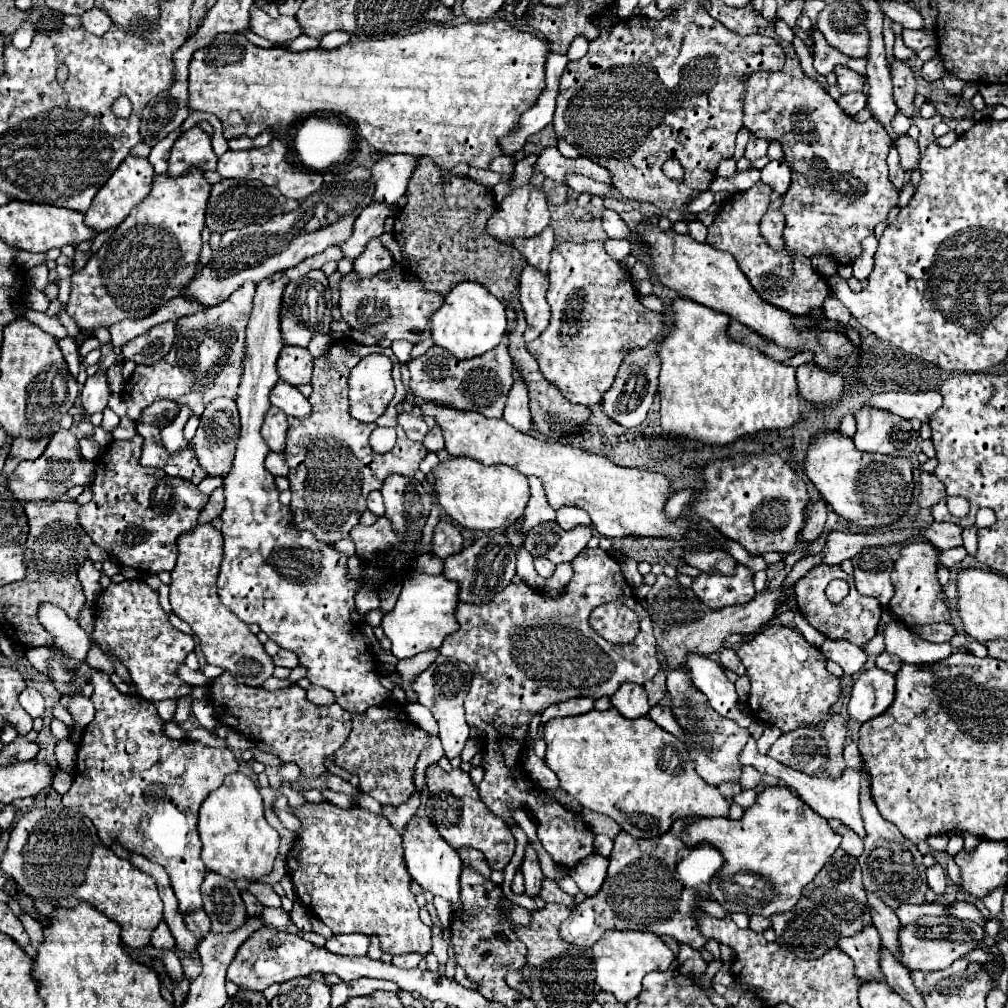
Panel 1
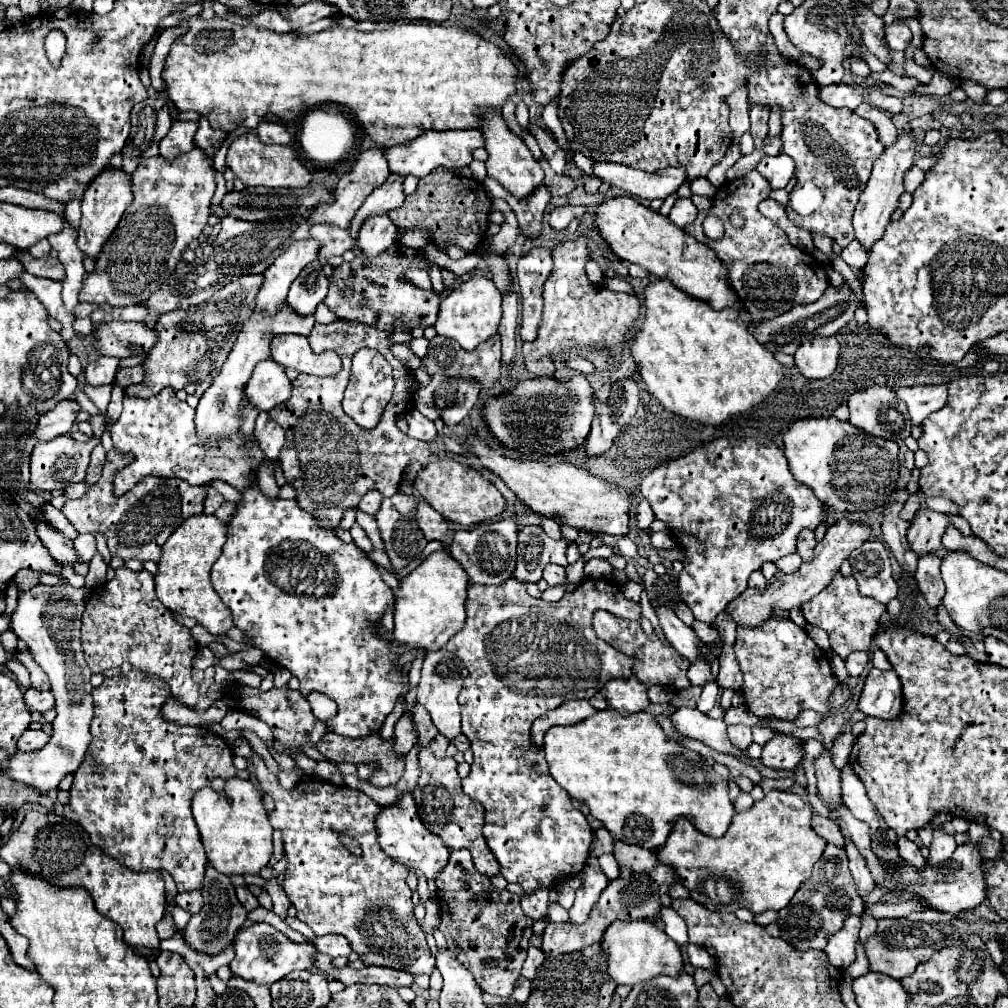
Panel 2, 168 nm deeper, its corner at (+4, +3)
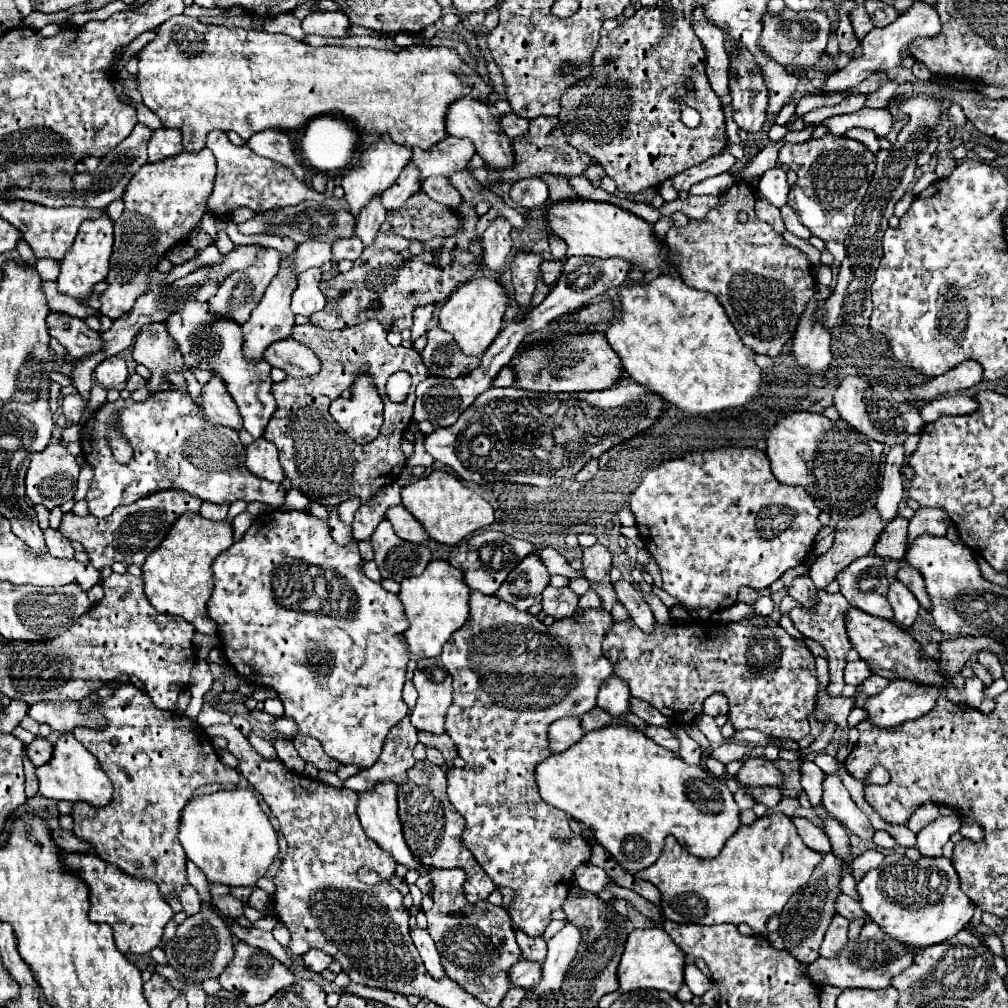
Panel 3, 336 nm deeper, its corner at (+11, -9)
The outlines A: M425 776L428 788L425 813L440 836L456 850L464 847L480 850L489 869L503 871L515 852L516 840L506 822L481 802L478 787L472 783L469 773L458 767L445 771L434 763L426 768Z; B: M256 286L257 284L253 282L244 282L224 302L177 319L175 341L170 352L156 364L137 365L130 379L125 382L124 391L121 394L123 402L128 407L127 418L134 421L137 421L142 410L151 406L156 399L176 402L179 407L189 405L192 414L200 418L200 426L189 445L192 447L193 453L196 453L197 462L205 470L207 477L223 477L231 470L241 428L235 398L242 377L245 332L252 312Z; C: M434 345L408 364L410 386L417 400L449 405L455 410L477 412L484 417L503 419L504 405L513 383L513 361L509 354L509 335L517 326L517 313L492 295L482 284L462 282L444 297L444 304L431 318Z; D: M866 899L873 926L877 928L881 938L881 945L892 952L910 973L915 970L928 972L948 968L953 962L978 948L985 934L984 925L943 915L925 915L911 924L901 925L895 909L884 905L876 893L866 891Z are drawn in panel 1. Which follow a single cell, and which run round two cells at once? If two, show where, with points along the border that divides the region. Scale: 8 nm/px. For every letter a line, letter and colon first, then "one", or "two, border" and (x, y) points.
A: one
B: two, border (234, 399), (227, 396), (216, 397), (205, 406), (200, 416)
C: two, border (505, 305), (504, 334), (493, 348), (468, 359), (459, 359), (440, 345), (434, 345)
D: two, border (900, 924), (896, 934), (899, 960)

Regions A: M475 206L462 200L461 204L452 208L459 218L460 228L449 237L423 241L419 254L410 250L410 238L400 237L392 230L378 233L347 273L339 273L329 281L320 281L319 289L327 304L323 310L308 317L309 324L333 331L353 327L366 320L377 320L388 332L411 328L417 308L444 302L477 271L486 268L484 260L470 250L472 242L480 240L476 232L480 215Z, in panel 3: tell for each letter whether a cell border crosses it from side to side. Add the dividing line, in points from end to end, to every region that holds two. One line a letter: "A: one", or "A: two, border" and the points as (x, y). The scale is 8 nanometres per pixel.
A: one

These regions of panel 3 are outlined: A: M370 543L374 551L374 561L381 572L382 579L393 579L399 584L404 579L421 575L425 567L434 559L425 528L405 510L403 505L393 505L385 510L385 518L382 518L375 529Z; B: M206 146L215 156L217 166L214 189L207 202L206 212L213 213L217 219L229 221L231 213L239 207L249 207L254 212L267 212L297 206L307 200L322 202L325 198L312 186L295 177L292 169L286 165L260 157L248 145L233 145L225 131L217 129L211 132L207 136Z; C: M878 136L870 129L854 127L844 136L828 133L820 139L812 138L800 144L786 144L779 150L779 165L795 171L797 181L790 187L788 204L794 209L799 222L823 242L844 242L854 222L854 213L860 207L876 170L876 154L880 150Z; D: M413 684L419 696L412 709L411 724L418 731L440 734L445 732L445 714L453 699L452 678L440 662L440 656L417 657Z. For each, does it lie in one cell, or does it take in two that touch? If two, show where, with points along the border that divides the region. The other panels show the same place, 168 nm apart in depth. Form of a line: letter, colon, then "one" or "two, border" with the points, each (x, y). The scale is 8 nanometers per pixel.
A: two, border (385, 517), (399, 537), (416, 543), (428, 543)
B: one
C: two, border (843, 136), (857, 140), (875, 154)
D: one

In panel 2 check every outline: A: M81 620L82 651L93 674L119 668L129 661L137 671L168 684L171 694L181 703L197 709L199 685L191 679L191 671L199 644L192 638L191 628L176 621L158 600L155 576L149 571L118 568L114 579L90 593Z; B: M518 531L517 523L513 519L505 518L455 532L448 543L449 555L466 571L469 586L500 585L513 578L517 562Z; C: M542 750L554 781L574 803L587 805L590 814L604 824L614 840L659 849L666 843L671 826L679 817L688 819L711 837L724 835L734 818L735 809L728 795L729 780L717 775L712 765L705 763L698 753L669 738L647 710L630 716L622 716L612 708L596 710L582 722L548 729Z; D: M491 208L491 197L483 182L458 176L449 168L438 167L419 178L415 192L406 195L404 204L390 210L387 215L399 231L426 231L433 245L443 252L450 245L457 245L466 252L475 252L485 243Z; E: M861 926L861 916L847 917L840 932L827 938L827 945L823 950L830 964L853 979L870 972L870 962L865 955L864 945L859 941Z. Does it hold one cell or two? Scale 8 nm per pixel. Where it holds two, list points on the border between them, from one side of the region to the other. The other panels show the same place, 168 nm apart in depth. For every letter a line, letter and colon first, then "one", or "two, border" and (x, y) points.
A: one
B: one
C: one
D: one
E: two, border (858, 938), (855, 943), (855, 958), (843, 970)

